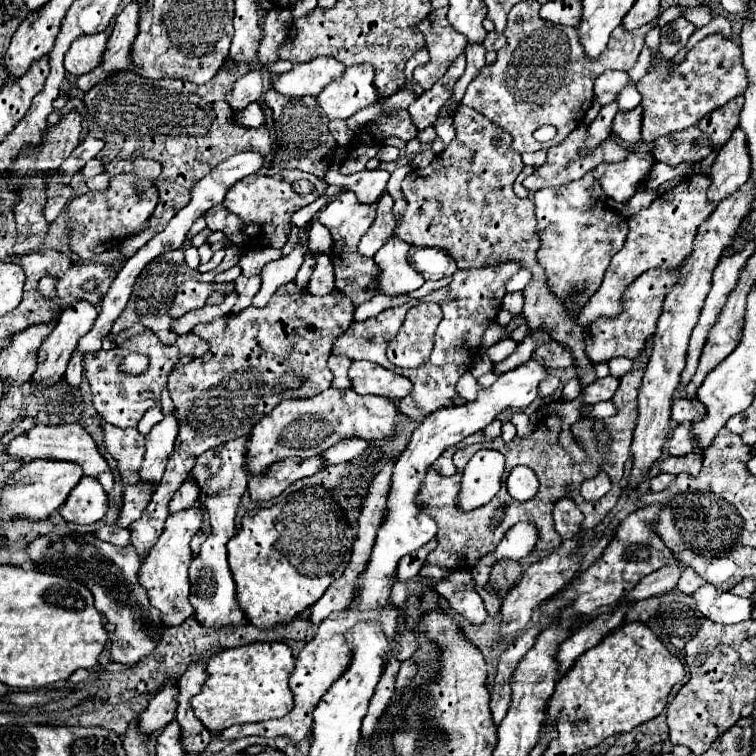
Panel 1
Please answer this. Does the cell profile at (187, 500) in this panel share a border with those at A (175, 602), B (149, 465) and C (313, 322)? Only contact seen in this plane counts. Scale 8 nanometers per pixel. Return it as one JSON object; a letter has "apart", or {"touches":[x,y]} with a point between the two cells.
{"A":{"touches":[184,509]},"B":"apart","C":{"touches":[174,494]}}

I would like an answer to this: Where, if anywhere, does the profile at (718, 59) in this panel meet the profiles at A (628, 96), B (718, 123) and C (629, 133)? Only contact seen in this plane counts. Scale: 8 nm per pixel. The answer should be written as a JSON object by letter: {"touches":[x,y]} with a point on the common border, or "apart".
{"A":{"touches":[639,92]},"B":{"touches":[719,107]},"C":{"touches":[641,122]}}

